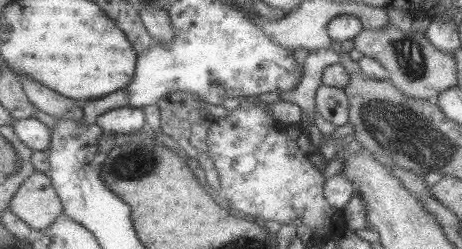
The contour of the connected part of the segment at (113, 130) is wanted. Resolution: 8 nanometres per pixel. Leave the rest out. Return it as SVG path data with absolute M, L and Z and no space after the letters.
M125 106L98 116L96 123L105 133L120 137L127 133L146 131L144 126L147 124L147 116L140 108Z

